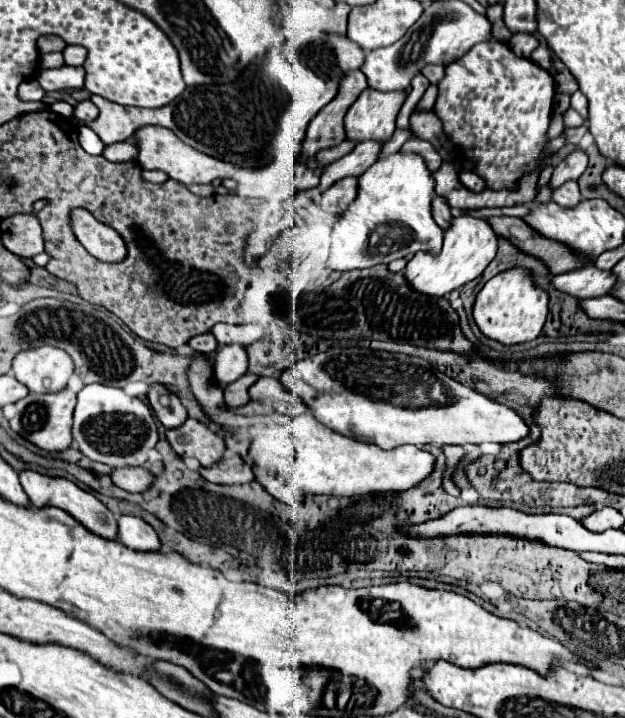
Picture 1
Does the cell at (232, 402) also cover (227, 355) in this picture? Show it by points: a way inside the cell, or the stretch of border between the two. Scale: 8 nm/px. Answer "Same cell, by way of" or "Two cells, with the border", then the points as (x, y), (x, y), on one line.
Two cells, with the border (224, 389), (225, 386), (248, 373)

